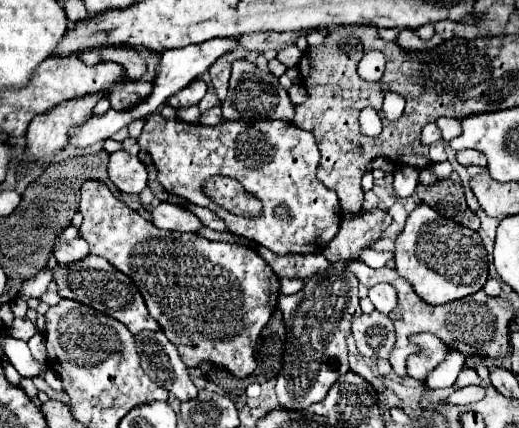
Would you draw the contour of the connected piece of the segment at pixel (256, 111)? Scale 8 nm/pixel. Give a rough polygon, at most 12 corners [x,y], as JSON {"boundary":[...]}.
{"boundary":[[234,61],[224,121],[294,119],[272,73]]}

